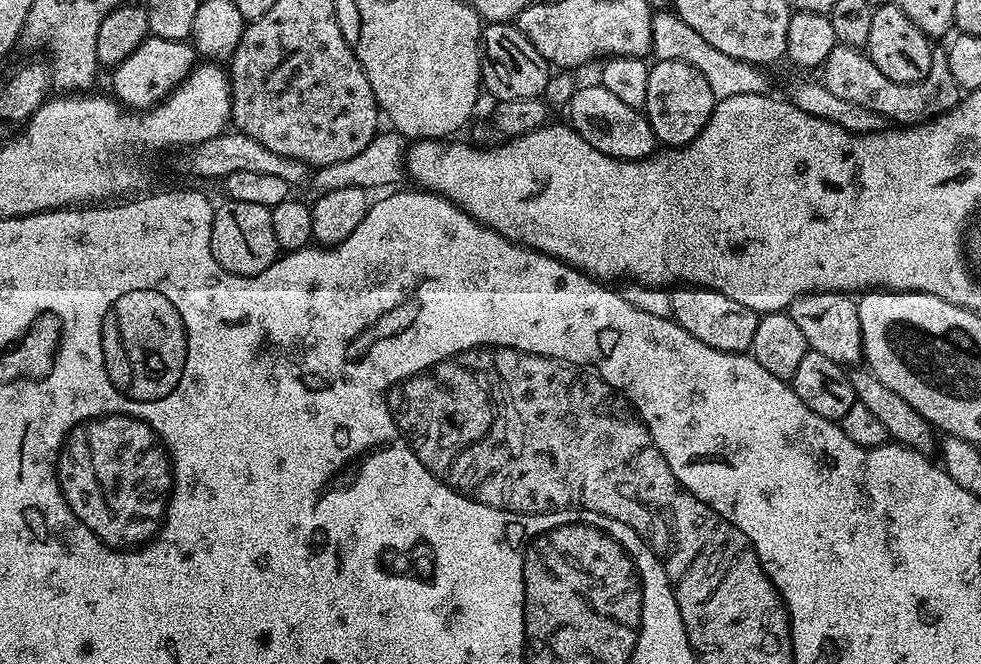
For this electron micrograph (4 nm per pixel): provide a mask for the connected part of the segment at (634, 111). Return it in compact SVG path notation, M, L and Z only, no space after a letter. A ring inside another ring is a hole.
M593 82L593 84L586 85L585 88L578 89L569 98L568 116L567 119L570 121L572 129L578 134L582 134L582 138L586 138L586 142L590 142L590 146L594 146L594 150L602 150L602 154L607 156L613 156L619 160L644 160L657 151L658 141L645 113L634 106L626 106L626 102L622 102L617 96L610 94L610 90L606 90L599 82Z

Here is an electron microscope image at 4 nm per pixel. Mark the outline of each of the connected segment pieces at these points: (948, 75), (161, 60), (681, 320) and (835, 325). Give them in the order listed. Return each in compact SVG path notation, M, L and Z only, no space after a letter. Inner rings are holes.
M837 43L834 50L824 59L822 65L822 83L830 94L837 98L846 98L846 102L855 102L858 106L866 106L866 110L874 110L874 114L884 117L885 121L895 122L900 126L927 124L936 117L946 114L962 99L962 89L954 82L954 73L950 70L948 53L936 50L932 53L930 74L922 82L903 84L894 82L870 62L870 58L859 48L851 48Z
M149 35L148 39L140 43L138 50L130 54L130 58L111 69L115 99L129 110L153 108L155 104L161 104L168 99L168 95L188 77L197 60L198 53L191 43Z
M680 286L672 292L674 310L672 319L686 334L698 338L698 342L706 342L706 346L714 346L714 350L723 352L747 353L754 342L754 330L758 328L760 316L750 306L742 306L742 302L734 302L734 298L726 298L726 294L718 294L709 288Z
M808 292L800 296L786 309L788 316L802 329L811 351L830 358L830 362L845 366L861 363L864 347L862 346L862 326L858 322L856 300L847 292Z

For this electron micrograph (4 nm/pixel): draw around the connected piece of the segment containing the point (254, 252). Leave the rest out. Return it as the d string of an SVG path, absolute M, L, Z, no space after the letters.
M225 199L224 204L217 203L212 214L212 233L210 234L210 246L218 266L222 266L230 274L235 276L257 276L262 274L281 255L281 249L277 238L274 236L273 223L271 221L272 209L266 206L254 206L254 202L238 202Z

